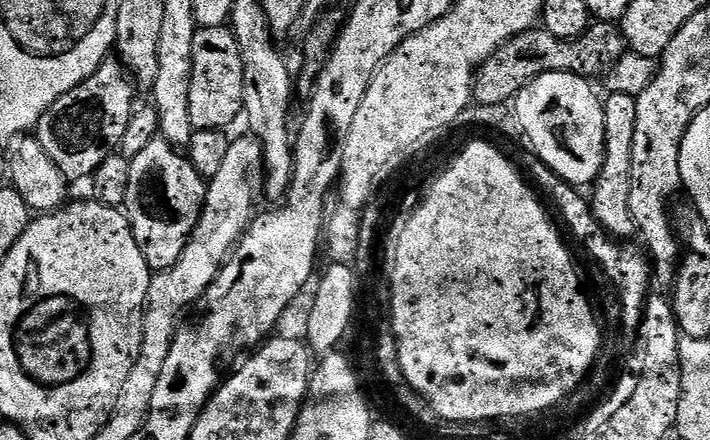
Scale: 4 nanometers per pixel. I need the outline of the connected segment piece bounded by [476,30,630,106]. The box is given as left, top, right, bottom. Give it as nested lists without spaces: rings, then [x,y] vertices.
[[[547,30],[524,32],[513,37],[482,66],[476,92],[481,105],[508,106],[516,95],[527,93],[538,78],[555,72],[573,72],[585,78],[607,77],[619,60],[629,51],[623,31],[596,32],[590,30],[575,40],[564,40]]]

